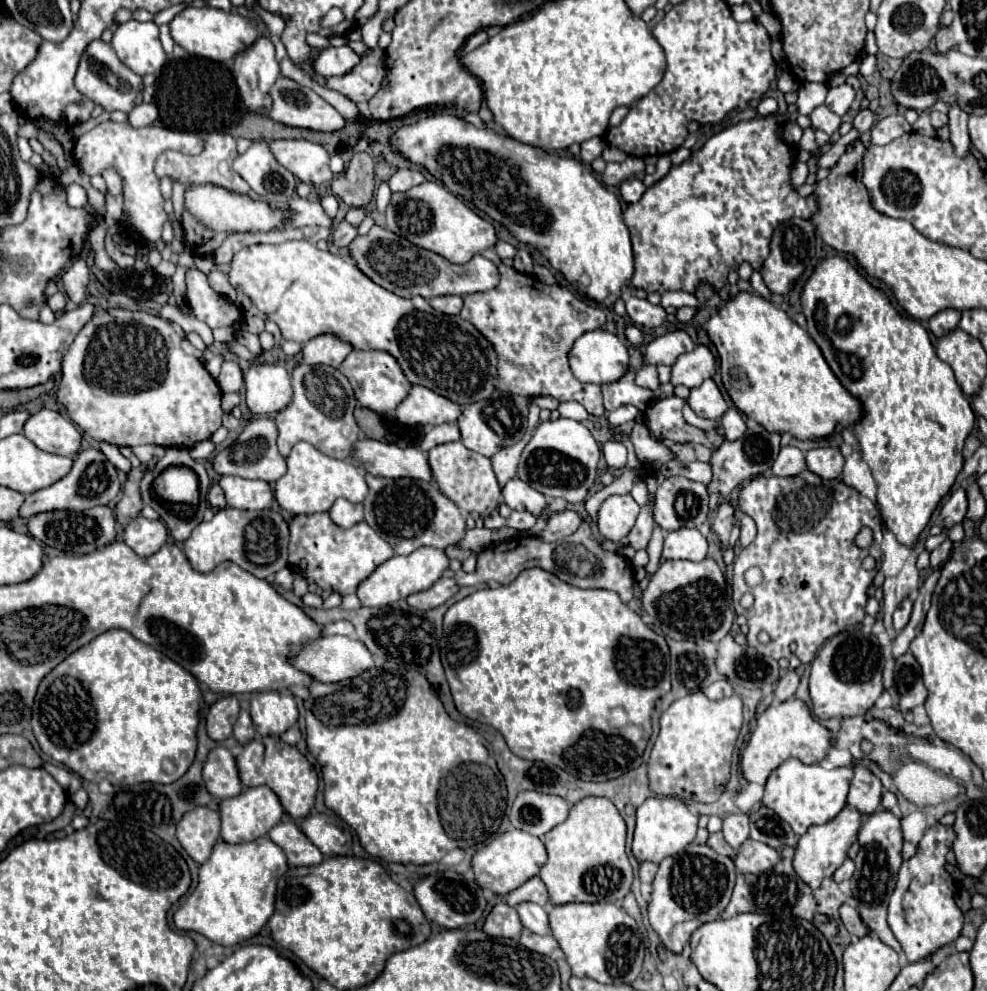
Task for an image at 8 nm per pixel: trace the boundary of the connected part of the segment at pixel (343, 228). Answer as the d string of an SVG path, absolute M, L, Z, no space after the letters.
M342 219L334 229L334 245L348 247L356 235L358 235L358 229L354 225L350 225L346 219Z

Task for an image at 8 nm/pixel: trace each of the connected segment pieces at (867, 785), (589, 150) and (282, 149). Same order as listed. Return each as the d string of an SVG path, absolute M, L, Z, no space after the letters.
M860 763L850 765L850 769L854 771L854 779L850 783L848 805L858 809L864 815L872 815L880 807L882 783L870 769L866 769Z
M594 137L582 143L582 161L584 163L592 163L596 157L600 157L602 149L604 149L604 139L602 137Z
M278 139L270 141L270 147L276 159L302 183L322 187L324 183L332 181L334 175L328 167L328 151L324 151L324 147L320 147L318 143L310 143L304 139Z

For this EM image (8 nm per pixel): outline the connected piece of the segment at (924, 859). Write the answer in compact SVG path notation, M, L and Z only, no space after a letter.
M942 823L932 825L918 843L916 855L904 861L896 889L890 897L888 925L894 937L900 941L902 951L910 963L920 961L940 947L956 941L962 931L962 911L954 901L956 885L946 871L946 853L952 849L954 839L956 833L952 827L946 827Z

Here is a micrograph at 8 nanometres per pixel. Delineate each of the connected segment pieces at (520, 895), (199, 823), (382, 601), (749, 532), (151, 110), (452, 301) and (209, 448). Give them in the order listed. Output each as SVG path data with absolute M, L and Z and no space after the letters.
M540 877L528 879L524 885L520 885L518 889L514 889L512 893L506 895L506 903L510 907L516 907L518 903L524 903L524 901L534 901L542 907L548 903L548 889Z
M208 807L194 809L182 817L176 835L186 853L196 863L204 863L220 839L220 813Z
M420 547L406 557L394 555L392 559L384 561L380 567L376 567L376 571L372 571L372 575L368 575L368 579L364 579L364 583L360 583L360 587L356 589L356 595L358 595L360 603L366 607L384 607L398 599L406 599L412 593L432 587L442 577L444 569L448 569L448 559L442 549Z
M742 515L740 519L740 543L742 547L748 547L756 537L756 523L752 517L748 515Z
M140 103L130 111L128 123L132 127L148 127L148 125L156 123L158 117L160 117L160 111L154 103Z
M444 295L444 297L434 297L430 299L430 305L446 315L458 315L462 309L462 297L458 295Z
M204 441L204 443L196 443L196 447L190 449L190 455L194 459L206 459L214 453L214 443L212 441Z

